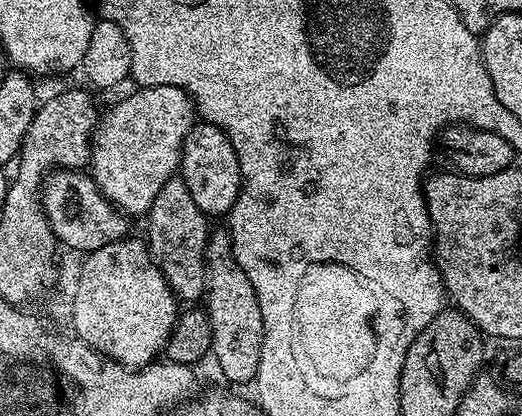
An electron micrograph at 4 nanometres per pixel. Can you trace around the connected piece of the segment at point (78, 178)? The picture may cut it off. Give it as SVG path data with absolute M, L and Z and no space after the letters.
M54 170L45 178L41 189L41 205L45 211L47 222L51 226L53 235L57 238L58 245L70 248L73 252L88 254L99 250L99 246L107 246L111 242L119 242L130 235L130 217L119 211L117 207L97 189L97 183L92 175L81 170Z

